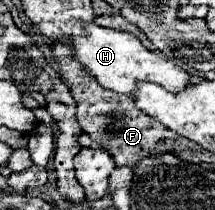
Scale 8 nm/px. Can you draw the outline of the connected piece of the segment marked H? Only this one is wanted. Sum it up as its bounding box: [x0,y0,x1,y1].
[71,24,193,94]

